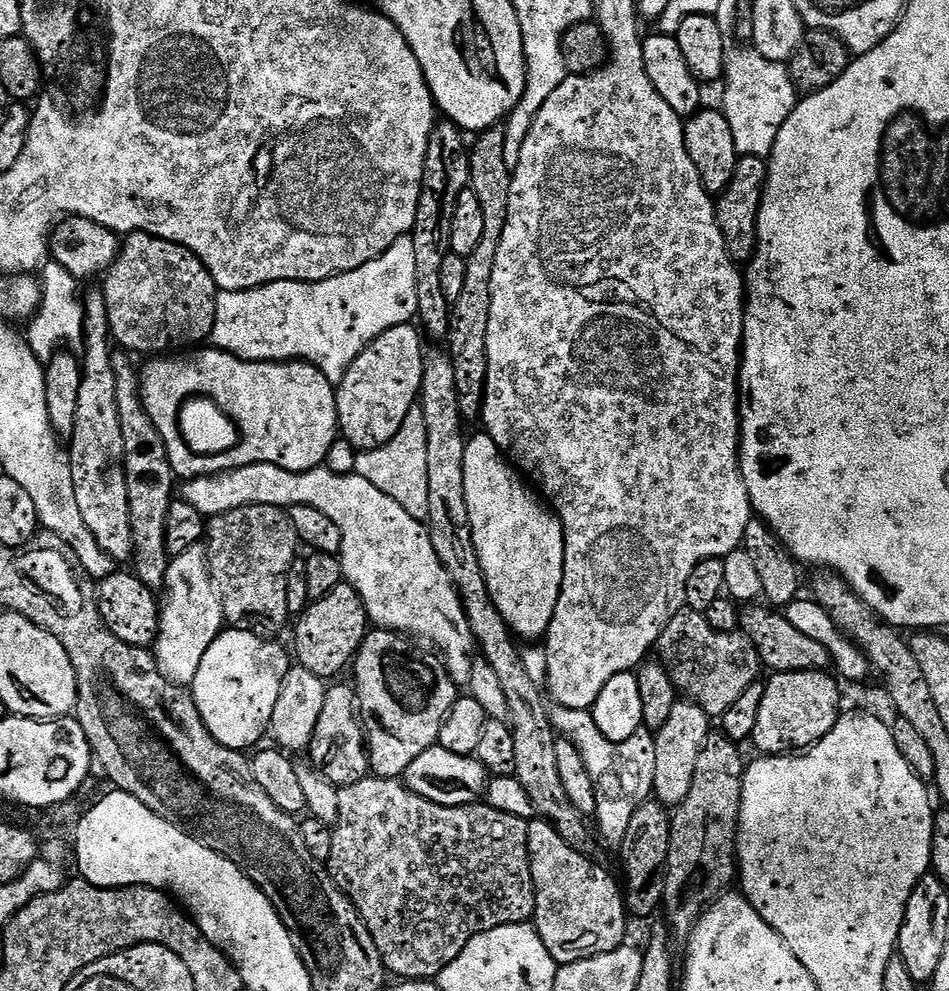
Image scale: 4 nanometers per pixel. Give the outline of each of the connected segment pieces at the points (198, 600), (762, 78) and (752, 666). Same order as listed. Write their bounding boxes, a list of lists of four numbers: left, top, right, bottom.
[[154,543,226,686],[722,47,798,157],[654,610,762,718]]

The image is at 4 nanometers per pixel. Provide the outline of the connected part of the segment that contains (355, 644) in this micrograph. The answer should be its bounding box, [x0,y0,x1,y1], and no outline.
[295,582,370,678]

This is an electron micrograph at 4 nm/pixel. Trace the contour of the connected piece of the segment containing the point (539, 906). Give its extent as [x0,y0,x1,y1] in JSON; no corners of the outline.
[527,818,630,965]

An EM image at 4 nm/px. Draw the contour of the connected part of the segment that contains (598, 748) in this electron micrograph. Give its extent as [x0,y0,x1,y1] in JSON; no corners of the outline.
[548,703,656,842]

